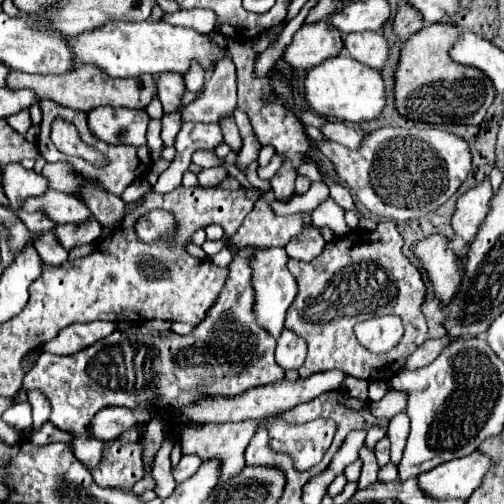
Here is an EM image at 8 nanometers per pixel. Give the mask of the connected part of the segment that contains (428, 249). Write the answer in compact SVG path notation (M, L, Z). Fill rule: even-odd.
M431 235L425 241L419 241L415 247L417 257L423 261L429 281L433 285L435 295L445 303L451 299L451 295L457 293L459 281L461 281L461 265L459 257L447 249L447 239L441 235Z

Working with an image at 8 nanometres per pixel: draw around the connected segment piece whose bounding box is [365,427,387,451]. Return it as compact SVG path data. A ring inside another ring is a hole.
M374 427L367 431L367 435L365 438L365 445L369 447L372 451L374 451L375 443L379 441L381 438L383 438L387 433L387 430Z

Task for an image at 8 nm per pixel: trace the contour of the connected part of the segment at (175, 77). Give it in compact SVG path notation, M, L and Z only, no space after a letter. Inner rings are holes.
M161 73L155 79L155 85L157 85L157 97L163 103L163 111L165 113L175 111L179 107L181 95L185 93L181 75L179 73Z

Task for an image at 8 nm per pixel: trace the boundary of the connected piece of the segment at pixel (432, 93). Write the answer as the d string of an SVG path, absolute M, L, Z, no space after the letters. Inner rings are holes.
M433 23L429 27L423 27L415 35L411 35L405 45L401 47L399 63L395 69L395 111L411 121L423 121L433 125L479 125L487 113L487 107L495 99L495 89L479 69L471 69L465 65L455 65L451 57L447 57L447 49L451 47L451 41L455 41L455 29L447 23Z

